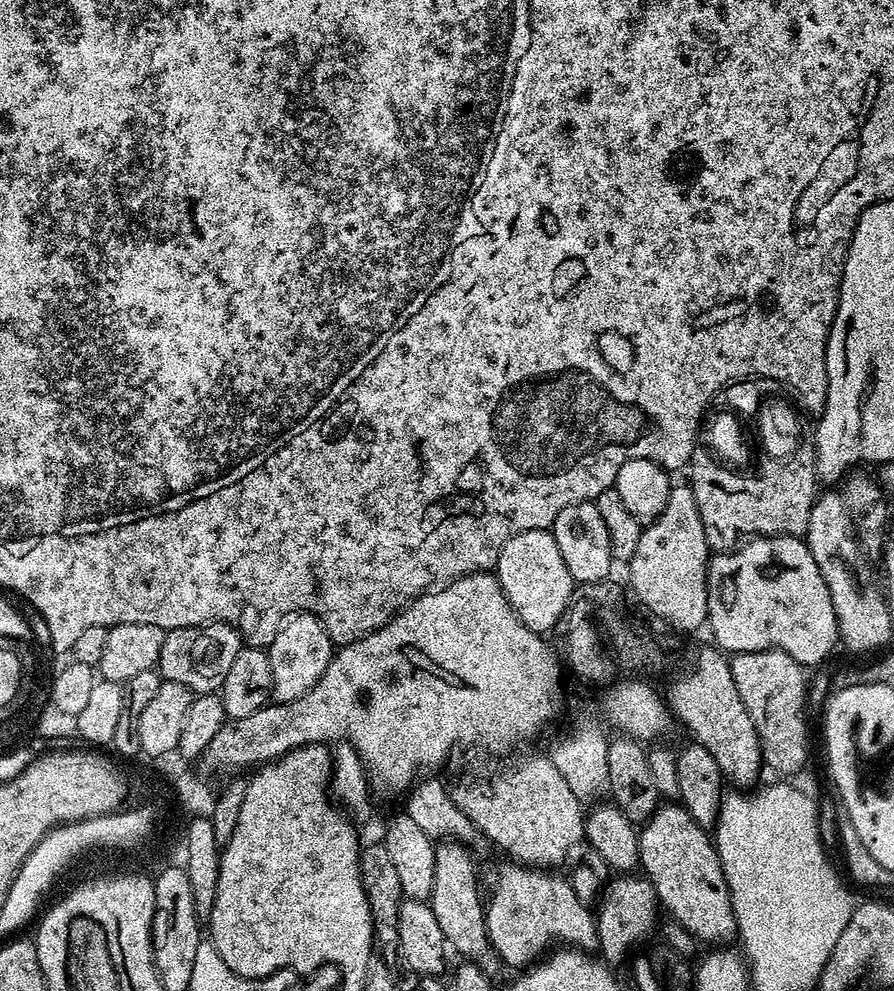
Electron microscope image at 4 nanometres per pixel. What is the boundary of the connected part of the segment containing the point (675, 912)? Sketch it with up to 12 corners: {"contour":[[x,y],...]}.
{"contour":[[679,803],[639,829],[643,875],[697,941],[737,935],[713,837]]}

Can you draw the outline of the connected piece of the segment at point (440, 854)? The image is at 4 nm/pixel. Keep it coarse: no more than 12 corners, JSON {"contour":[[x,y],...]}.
{"contour":[[435,845],[430,903],[445,945],[492,974],[467,847]]}

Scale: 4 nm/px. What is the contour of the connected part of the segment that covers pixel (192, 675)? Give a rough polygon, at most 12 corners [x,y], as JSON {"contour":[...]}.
{"contour":[[213,622],[174,628],[158,671],[194,694],[224,684],[240,633]]}

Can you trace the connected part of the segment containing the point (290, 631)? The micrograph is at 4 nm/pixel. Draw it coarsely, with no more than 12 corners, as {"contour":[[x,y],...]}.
{"contour":[[315,616],[280,625],[266,651],[271,699],[289,704],[322,678],[334,645]]}

